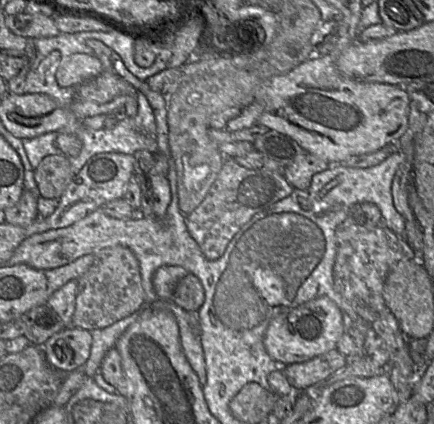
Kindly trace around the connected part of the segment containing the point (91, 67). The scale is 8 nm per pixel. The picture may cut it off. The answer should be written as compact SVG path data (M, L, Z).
M76 53L62 58L56 71L56 80L62 87L78 86L104 71L99 58Z

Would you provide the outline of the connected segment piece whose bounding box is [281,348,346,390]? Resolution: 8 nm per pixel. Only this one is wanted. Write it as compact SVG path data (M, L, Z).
M336 348L304 362L281 366L294 390L306 390L342 369L345 364L346 356Z

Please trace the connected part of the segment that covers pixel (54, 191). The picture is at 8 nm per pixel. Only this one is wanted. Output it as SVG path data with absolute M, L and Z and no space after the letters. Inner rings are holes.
M63 154L45 156L33 173L39 195L49 199L59 199L74 177L70 160Z

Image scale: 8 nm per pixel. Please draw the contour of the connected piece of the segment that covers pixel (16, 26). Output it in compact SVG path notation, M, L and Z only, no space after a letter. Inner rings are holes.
M5 14L6 26L16 35L26 38L53 37L60 31L55 25L55 14Z

